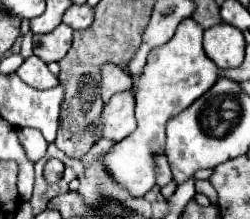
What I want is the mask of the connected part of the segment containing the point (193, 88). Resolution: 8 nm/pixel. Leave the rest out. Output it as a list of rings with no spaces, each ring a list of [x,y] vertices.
[[[182,19],[174,37],[166,45],[152,49],[142,73],[132,77],[138,127],[126,139],[112,145],[102,159],[110,179],[124,187],[132,197],[142,197],[156,183],[154,155],[164,151],[168,119],[182,113],[216,83],[218,67],[202,49],[202,33],[204,29],[194,19]]]

